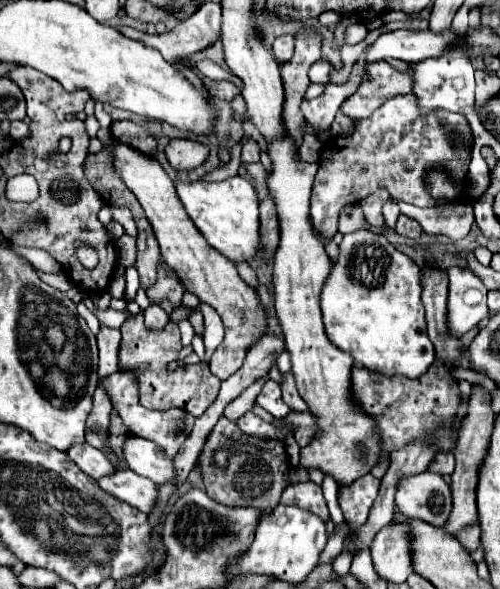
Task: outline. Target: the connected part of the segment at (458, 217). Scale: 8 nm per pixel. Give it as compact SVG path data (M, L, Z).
M400 201L398 205L400 211L408 217L414 217L426 233L444 233L450 239L462 239L464 235L468 235L470 225L474 223L470 203L448 203L432 209L420 209L404 201Z

